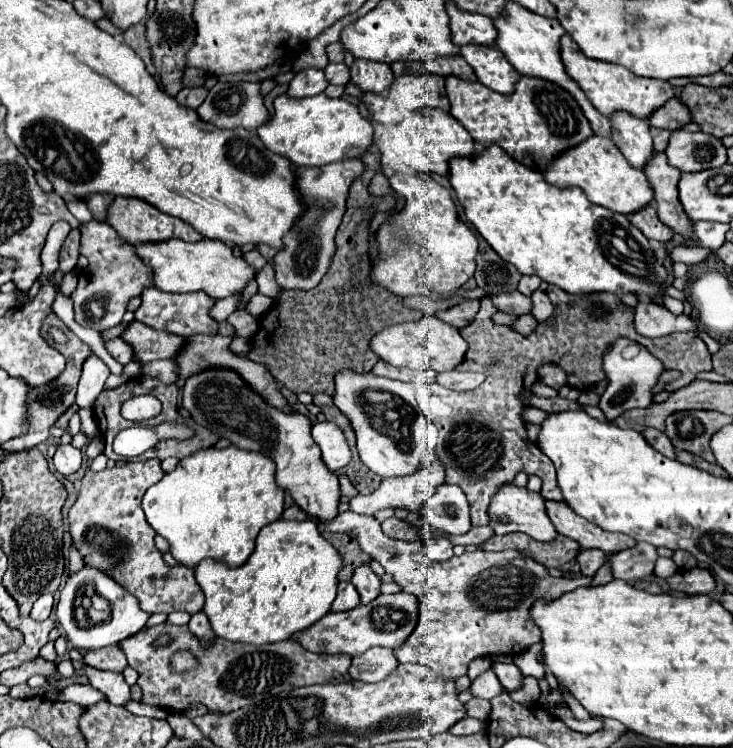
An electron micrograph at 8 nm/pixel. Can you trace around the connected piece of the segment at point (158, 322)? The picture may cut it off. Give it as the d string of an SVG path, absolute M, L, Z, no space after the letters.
M146 288L142 294L142 306L134 312L138 322L148 324L154 330L172 332L178 336L194 336L194 334L216 334L218 324L210 318L210 308L214 300L208 298L204 292L190 292L190 294L170 294L158 288Z

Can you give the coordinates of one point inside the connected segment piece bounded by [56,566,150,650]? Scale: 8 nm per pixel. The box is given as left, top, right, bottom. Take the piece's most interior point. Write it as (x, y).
(126, 617)

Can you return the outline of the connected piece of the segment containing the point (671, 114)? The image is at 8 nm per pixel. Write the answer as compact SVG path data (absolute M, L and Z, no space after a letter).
M672 98L670 102L666 102L666 106L662 106L660 110L656 110L648 122L654 128L680 130L682 126L686 126L686 124L692 122L692 114L688 112L688 108L684 108L684 104L680 100Z

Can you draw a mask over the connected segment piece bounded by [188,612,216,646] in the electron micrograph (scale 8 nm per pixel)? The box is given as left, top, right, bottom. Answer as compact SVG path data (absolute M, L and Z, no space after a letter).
M204 612L194 614L194 616L192 616L192 620L188 622L188 626L190 626L190 632L192 632L198 640L204 640L204 642L202 642L202 646L210 646L210 644L212 644L212 640L216 640L216 634L212 632L210 622L208 622L208 618L206 618L206 614L204 614Z

